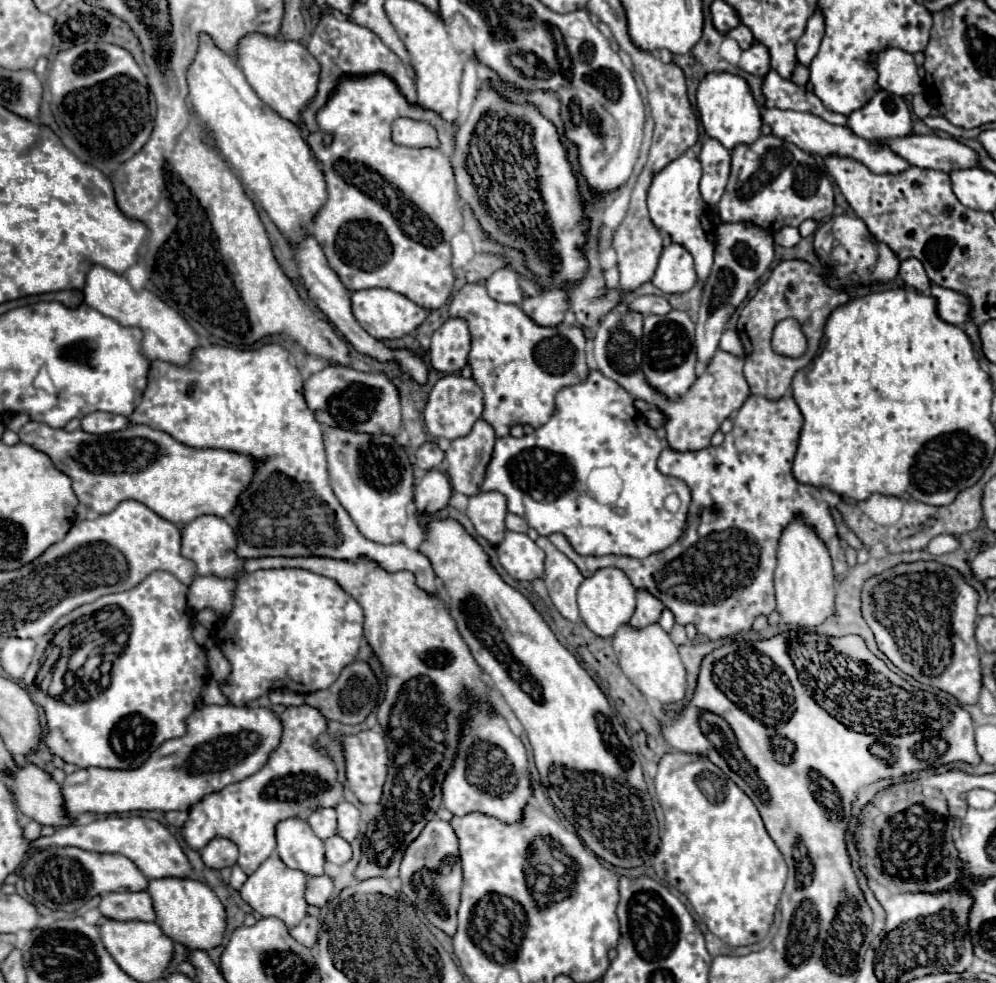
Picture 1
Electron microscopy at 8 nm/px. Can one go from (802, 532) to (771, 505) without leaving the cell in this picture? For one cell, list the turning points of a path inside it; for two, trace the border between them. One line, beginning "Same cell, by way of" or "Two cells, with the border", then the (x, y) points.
Two cells, with the border (776, 607), (774, 571), (776, 568), (779, 538), (785, 526), (796, 517), (803, 517), (807, 524), (814, 526), (821, 540), (827, 545), (836, 577)

